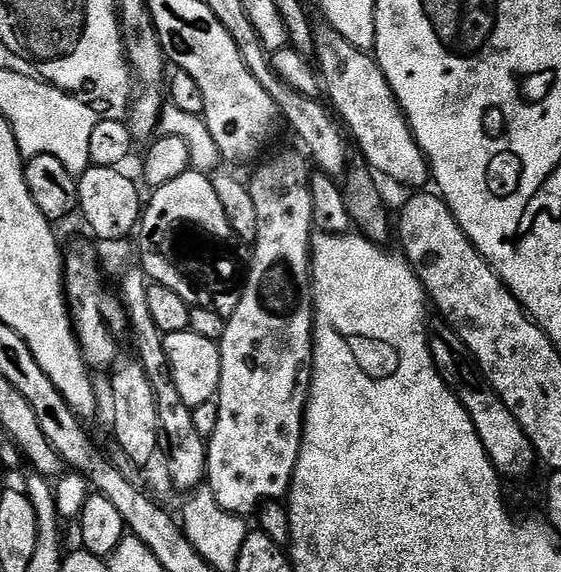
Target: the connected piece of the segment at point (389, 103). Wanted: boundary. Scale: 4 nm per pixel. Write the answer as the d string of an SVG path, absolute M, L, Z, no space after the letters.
M320 26L314 33L314 64L318 69L323 95L332 99L331 107L350 136L352 131L361 154L365 156L361 157L375 171L389 175L409 190L423 189L420 187L430 180L430 165L420 151L420 145L416 143L412 129L404 119L404 114L396 103L396 95L392 93L380 65L369 53L360 52L353 44L343 40L333 28Z

